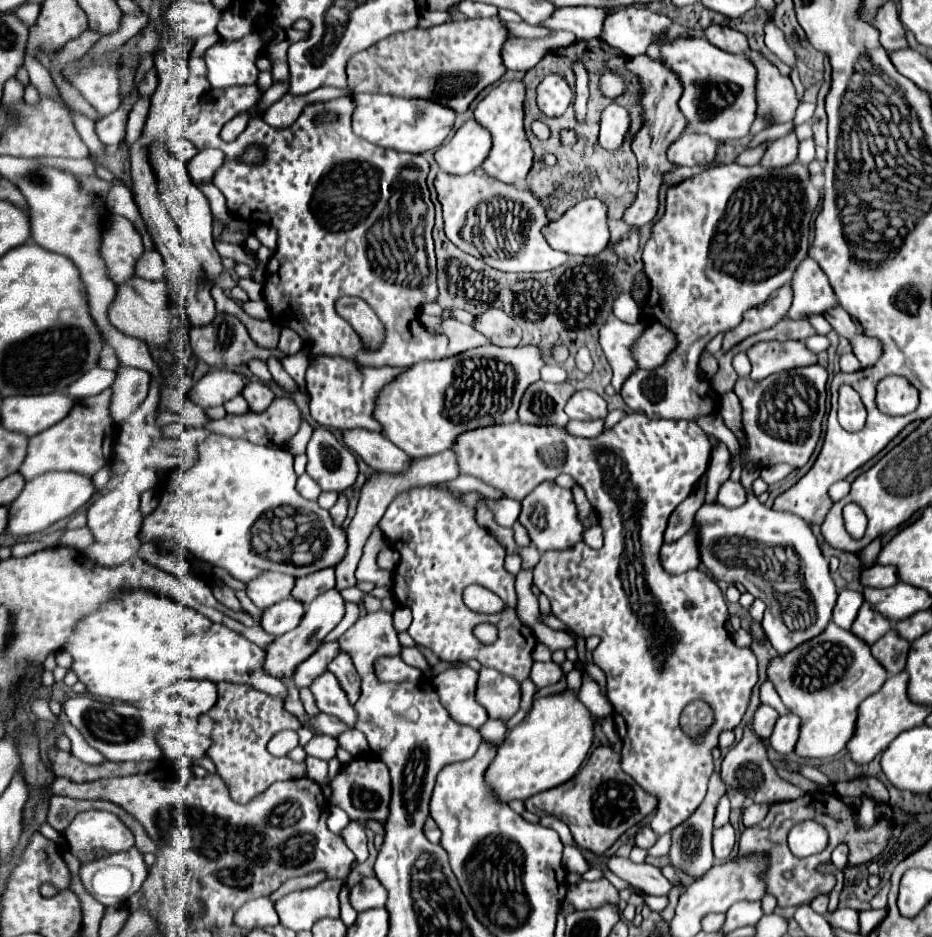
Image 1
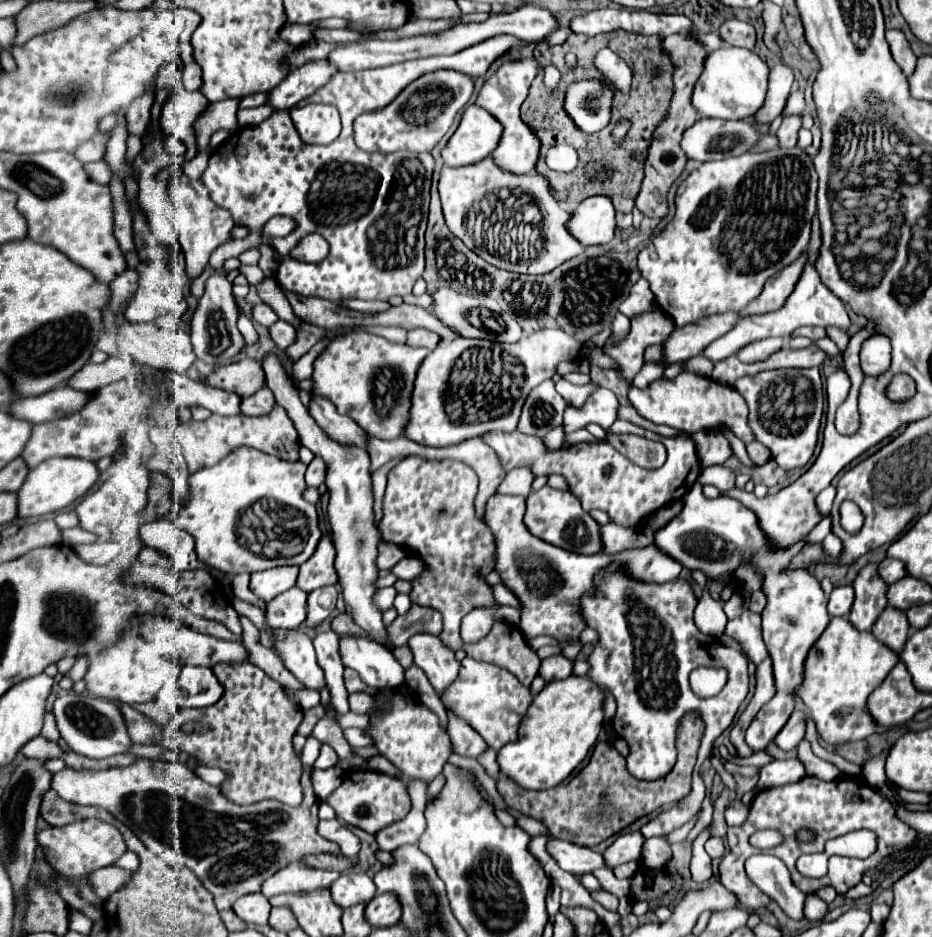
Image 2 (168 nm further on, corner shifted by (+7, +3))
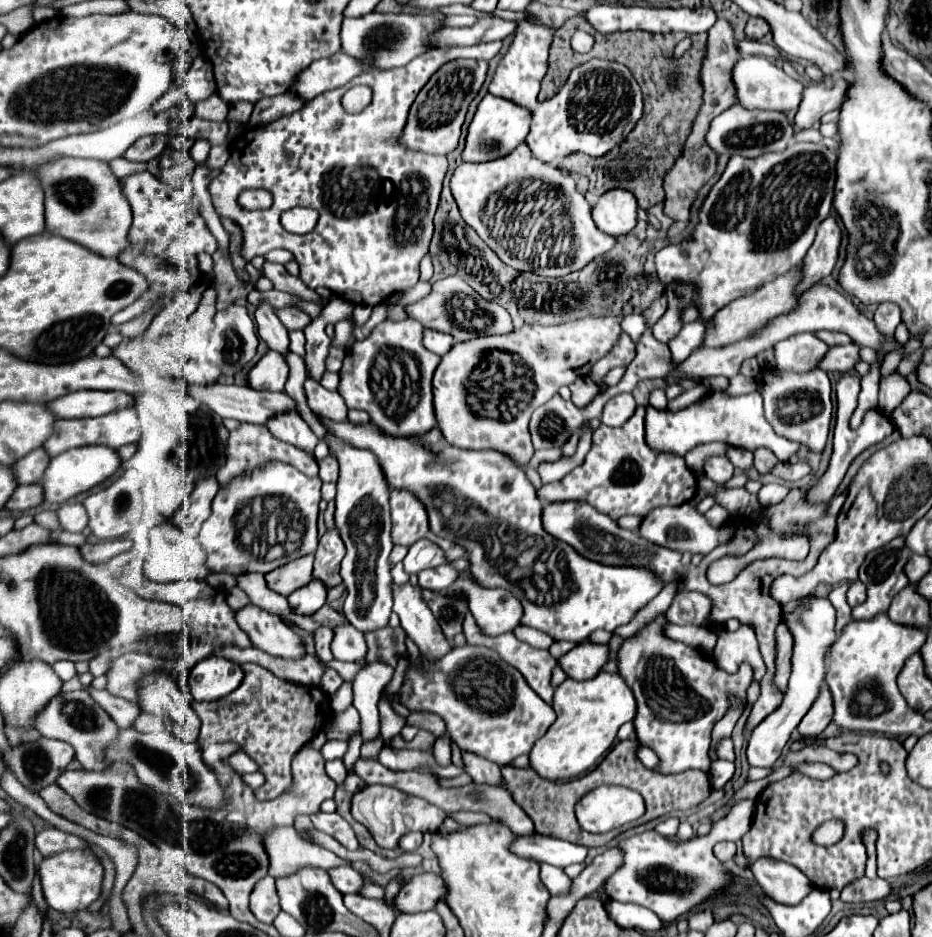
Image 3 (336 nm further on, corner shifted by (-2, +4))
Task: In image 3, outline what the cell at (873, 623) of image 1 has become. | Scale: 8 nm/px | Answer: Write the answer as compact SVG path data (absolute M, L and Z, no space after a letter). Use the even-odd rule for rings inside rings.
M894 538L890 544L886 544L884 548L878 548L874 552L870 552L859 569L858 579L866 584L868 588L868 598L858 604L856 608L852 608L852 618L854 620L872 620L878 614L884 614L888 610L892 602L892 598L908 586L908 580L902 572L906 560L910 558L910 550L904 546L904 538Z

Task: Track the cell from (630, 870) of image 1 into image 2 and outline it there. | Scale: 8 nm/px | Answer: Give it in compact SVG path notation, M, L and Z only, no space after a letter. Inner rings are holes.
M551 839L547 843L547 853L557 861L557 865L563 871L573 873L577 877L581 877L585 873L593 873L599 867L605 867L601 853L595 853L589 847L573 845L573 843L561 841L561 839Z

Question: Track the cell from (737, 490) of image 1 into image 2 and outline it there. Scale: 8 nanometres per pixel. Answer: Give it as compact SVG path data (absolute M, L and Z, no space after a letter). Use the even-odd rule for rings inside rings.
M723 465L703 467L697 479L701 485L715 485L719 491L727 491L735 487L735 473Z

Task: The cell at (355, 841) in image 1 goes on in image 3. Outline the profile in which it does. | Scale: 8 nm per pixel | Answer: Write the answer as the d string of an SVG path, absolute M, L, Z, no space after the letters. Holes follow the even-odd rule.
M318 812L318 814L312 816L312 822L314 822L314 828L316 830L322 830L322 832L334 836L348 850L358 850L360 848L358 838L356 838L352 826L340 814L336 814L336 812L334 814Z

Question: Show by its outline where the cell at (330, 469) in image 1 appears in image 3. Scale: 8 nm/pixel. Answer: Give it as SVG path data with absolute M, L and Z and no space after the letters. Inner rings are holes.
M326 456L324 460L320 460L320 478L324 482L330 482L330 478L334 478L334 482L338 480L338 462L336 462L336 458Z

